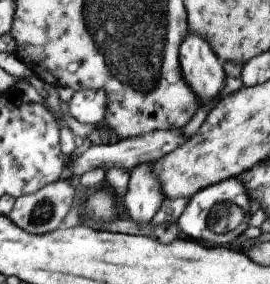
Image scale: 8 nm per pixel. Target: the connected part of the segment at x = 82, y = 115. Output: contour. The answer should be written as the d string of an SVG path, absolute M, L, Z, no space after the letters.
M102 89L73 92L67 103L69 113L79 123L102 123L106 108L106 95Z

